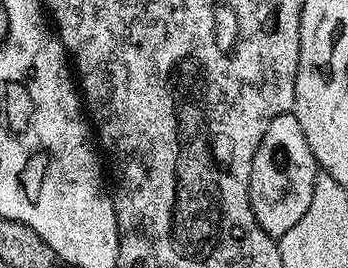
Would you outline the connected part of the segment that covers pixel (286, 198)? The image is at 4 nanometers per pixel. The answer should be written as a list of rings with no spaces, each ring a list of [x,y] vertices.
[[[295,113],[274,116],[250,172],[250,204],[258,224],[272,238],[279,240],[283,234],[290,232],[298,220],[302,220],[306,208],[310,208],[310,196],[314,196],[314,180],[318,173],[316,157],[306,144],[302,133],[302,124],[298,124]]]

